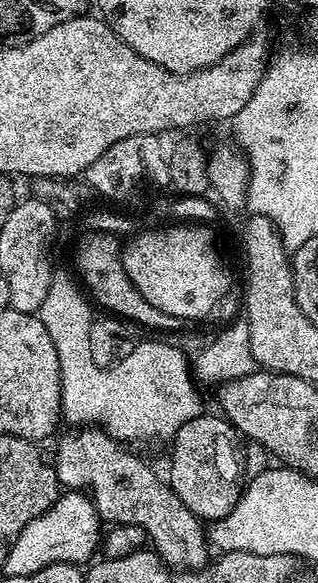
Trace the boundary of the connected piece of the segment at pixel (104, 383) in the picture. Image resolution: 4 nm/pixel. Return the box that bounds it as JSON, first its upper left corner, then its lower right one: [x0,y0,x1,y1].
[37,272,205,443]

